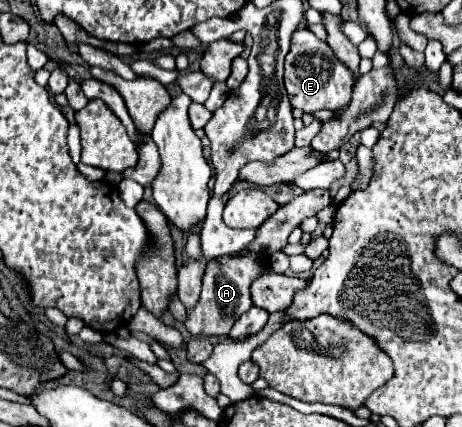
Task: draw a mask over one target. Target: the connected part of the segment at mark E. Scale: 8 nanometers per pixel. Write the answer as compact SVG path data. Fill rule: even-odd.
M306 27L296 29L292 35L292 47L286 55L284 83L292 107L304 113L316 113L320 109L342 111L352 101L352 73L334 57L328 45Z

